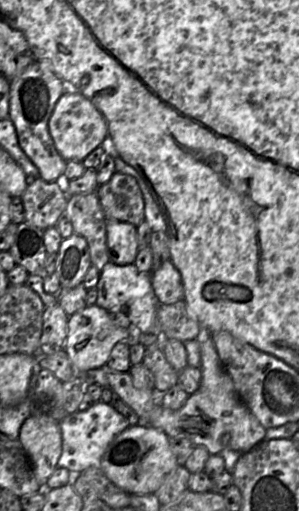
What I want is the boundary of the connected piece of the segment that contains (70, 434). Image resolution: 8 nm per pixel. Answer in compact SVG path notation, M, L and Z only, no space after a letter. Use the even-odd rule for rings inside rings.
M95 402L85 411L76 411L66 415L60 421L62 432L62 453L57 467L79 475L88 468L100 467L101 459L111 441L129 427L128 421L111 403Z

